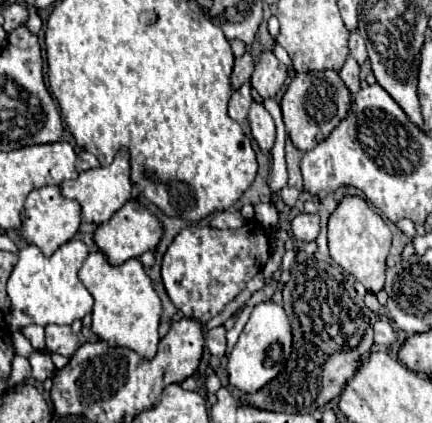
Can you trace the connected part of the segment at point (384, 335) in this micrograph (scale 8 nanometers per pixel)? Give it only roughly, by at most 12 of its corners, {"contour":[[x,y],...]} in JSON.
{"contour":[[377,319],[375,343],[391,345],[397,333],[387,319]]}

